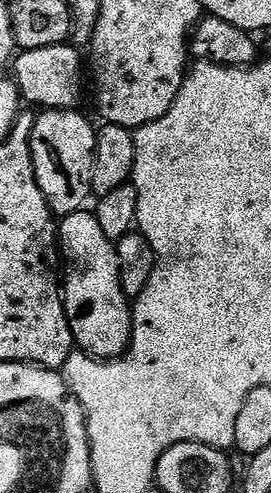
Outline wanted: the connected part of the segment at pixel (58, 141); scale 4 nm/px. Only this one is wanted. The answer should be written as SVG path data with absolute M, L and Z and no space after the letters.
M48 108L35 117L31 135L33 170L41 194L56 217L62 218L80 211L87 199L92 199L91 179L95 165L96 125L91 125L79 110Z

